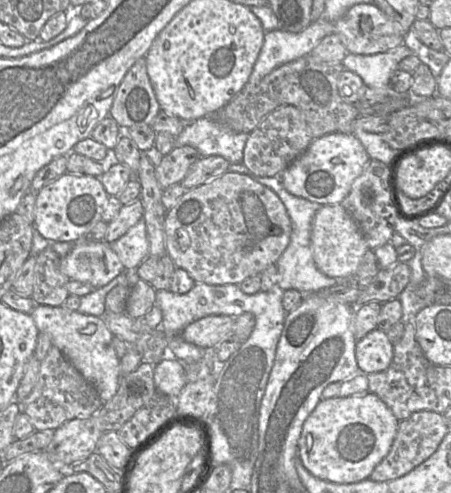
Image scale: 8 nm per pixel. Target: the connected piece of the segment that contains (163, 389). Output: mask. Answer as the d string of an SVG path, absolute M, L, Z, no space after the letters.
M176 358L159 361L154 365L154 383L158 391L175 399L188 383L185 364Z

